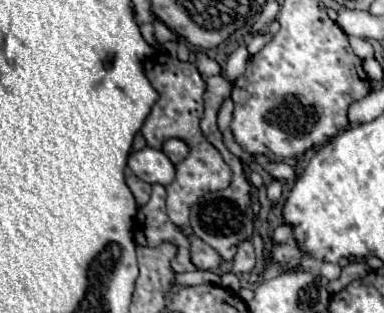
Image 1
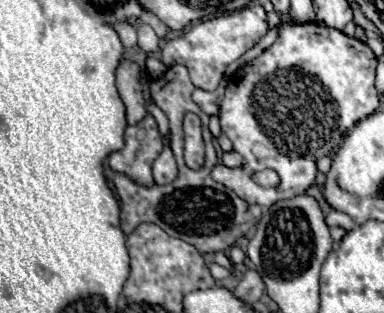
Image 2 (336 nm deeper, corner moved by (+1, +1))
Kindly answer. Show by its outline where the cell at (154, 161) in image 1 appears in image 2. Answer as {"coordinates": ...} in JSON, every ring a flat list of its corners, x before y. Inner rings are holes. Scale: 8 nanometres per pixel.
{"coordinates":[[166,146,162,150,162,154,154,160,152,164,152,174,154,174,154,182,156,184,170,184,174,182,178,170,176,170,176,160,174,160,174,154,172,150]]}

